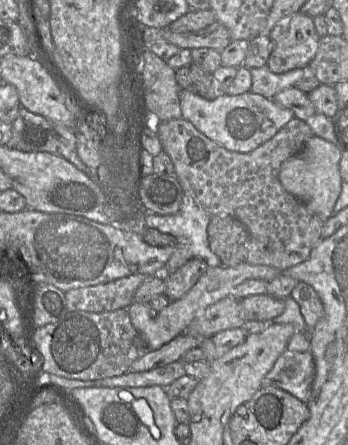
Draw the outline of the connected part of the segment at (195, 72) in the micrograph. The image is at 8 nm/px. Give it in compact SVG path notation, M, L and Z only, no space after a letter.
M193 61L176 69L176 81L181 90L192 92L202 98L215 99L213 75Z

